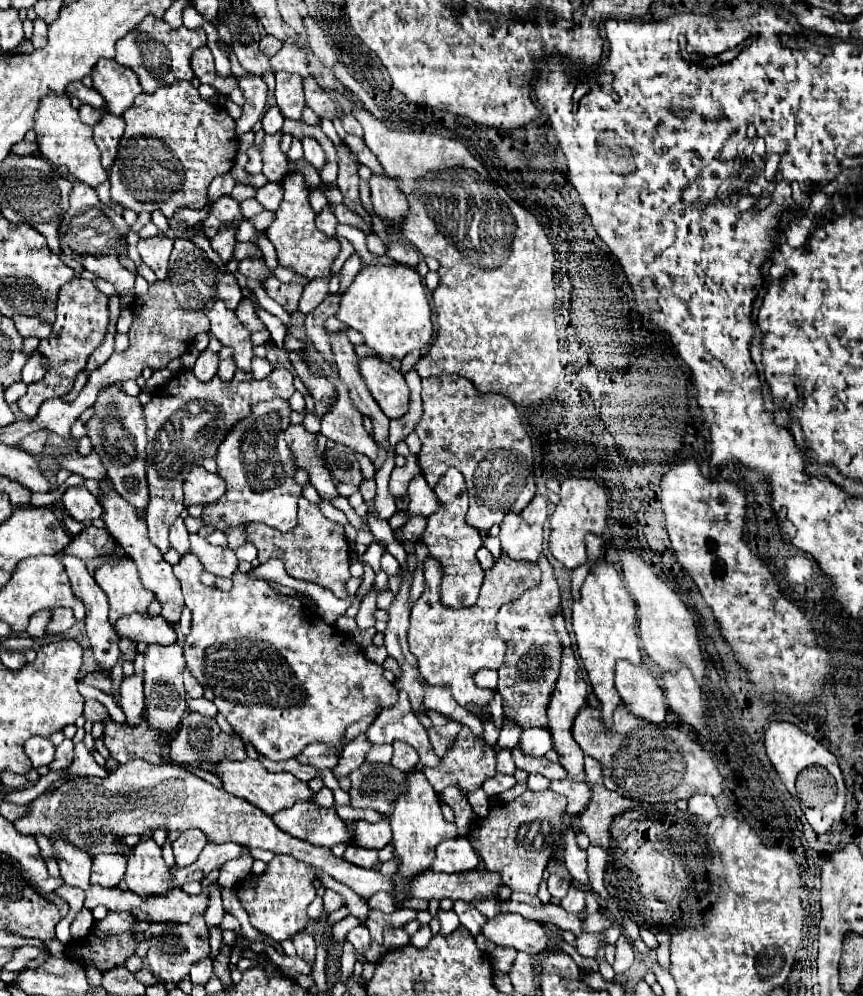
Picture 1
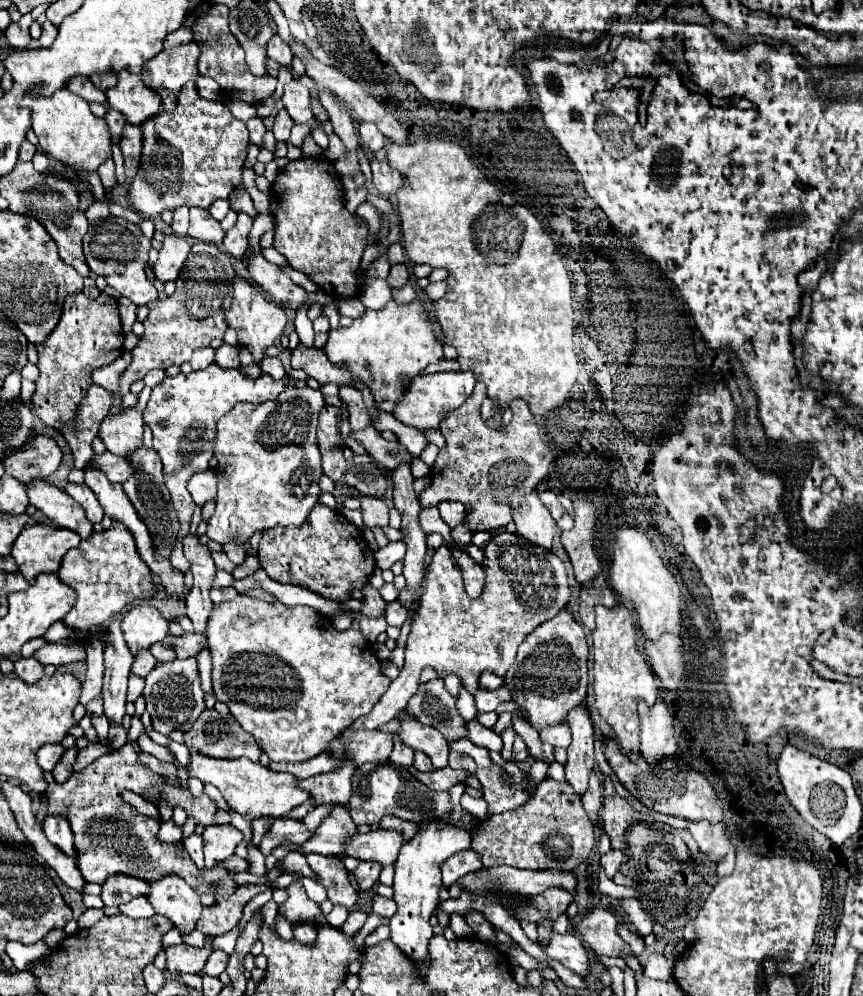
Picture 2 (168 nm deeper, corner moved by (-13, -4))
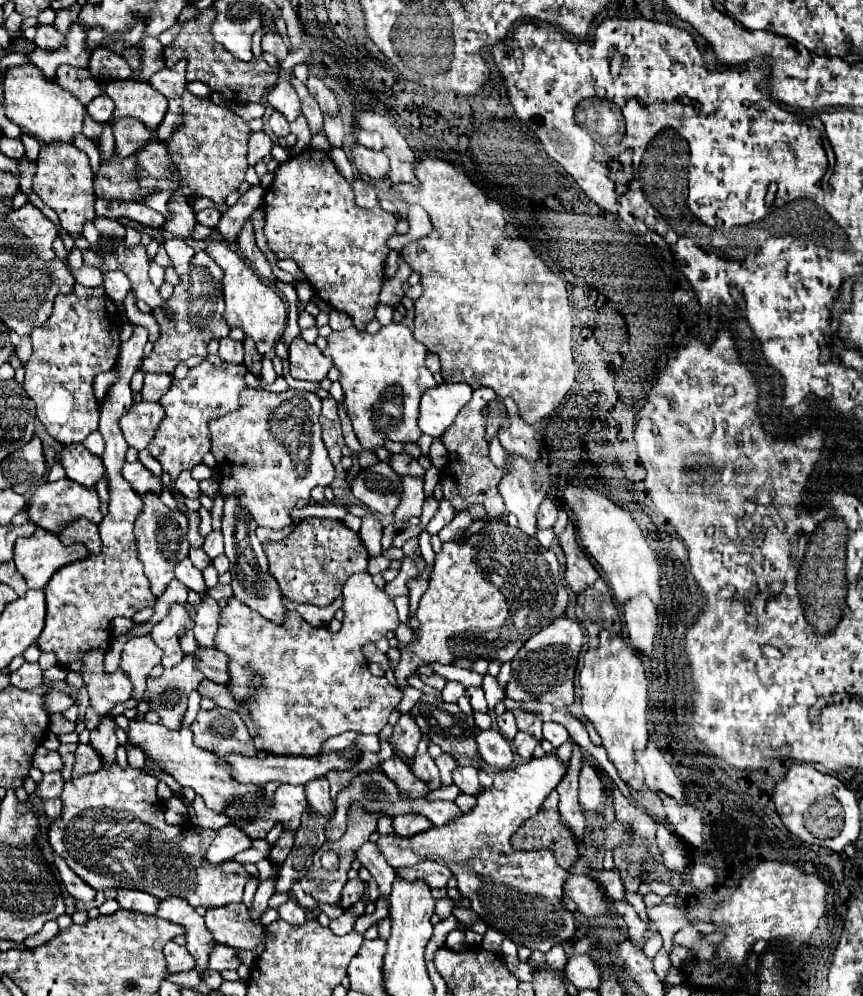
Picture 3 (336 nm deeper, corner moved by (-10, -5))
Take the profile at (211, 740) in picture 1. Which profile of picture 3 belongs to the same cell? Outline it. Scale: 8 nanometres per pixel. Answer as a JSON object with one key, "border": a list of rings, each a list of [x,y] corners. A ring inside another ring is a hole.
{"border":[[[215,707],[211,711],[201,709],[191,725],[191,731],[193,743],[197,747],[207,749],[219,757],[231,753],[253,757],[257,753],[243,719],[229,709],[221,707]]]}

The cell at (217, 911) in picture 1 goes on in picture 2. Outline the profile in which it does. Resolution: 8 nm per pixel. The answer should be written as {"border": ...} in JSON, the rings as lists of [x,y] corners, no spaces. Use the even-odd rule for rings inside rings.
{"border":[[[214,950],[204,966],[204,974],[206,976],[220,976],[226,970],[228,964],[228,954],[224,950]]]}

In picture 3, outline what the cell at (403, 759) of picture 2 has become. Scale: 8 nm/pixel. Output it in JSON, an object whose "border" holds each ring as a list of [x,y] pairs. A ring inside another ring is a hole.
{"border":[[[405,713],[401,715],[401,719],[397,721],[397,725],[393,727],[393,739],[395,739],[395,749],[405,753],[405,755],[415,755],[417,751],[417,743],[421,739],[421,731],[413,719],[413,715]]]}

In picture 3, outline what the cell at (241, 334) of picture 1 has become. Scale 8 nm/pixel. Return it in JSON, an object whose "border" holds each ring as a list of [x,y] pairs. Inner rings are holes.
{"border":[[[211,239],[207,245],[207,253],[223,269],[223,281],[221,281],[223,297],[225,297],[223,319],[231,327],[241,327],[247,337],[253,337],[253,341],[257,343],[257,351],[261,355],[269,353],[275,347],[275,343],[281,339],[281,335],[287,327],[287,307],[285,307],[283,299],[271,287],[267,287],[255,275],[255,271],[249,267],[249,263],[245,263],[243,257],[237,251],[233,251],[233,247],[225,245],[225,241]]]}

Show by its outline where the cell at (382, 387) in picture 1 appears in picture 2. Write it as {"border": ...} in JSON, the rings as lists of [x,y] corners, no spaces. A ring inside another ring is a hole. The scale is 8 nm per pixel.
{"border":[[[438,372],[438,374],[416,376],[412,380],[412,386],[408,386],[408,390],[404,392],[404,398],[396,402],[396,410],[392,414],[402,424],[414,426],[418,430],[438,428],[438,422],[444,416],[444,412],[450,412],[456,406],[460,406],[466,400],[466,396],[472,392],[474,384],[476,384],[476,378],[472,372]]]}

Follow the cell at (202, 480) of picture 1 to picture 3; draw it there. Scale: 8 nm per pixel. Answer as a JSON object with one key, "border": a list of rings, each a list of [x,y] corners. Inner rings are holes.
{"border":[[[181,471],[181,475],[175,479],[175,487],[189,499],[199,499],[199,483],[191,477],[189,471]]]}

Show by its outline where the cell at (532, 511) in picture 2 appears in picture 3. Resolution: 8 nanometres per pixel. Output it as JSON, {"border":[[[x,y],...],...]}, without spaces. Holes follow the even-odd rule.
{"border":[[[491,437],[491,447],[489,447],[489,459],[497,465],[497,467],[505,467],[507,473],[505,477],[501,479],[499,483],[499,493],[501,497],[505,499],[505,505],[507,505],[507,511],[513,513],[517,519],[519,519],[519,529],[527,535],[535,535],[537,533],[537,509],[539,509],[539,503],[541,499],[545,499],[547,491],[549,491],[549,471],[547,471],[547,465],[543,465],[541,459],[537,461],[529,461],[521,455],[515,455],[515,453],[509,453],[507,449],[503,449],[501,441],[495,437]]]}

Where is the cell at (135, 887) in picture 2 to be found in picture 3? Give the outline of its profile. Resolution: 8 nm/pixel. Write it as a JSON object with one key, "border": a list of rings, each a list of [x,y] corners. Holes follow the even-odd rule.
{"border":[[[119,889],[117,891],[117,903],[123,909],[137,911],[137,913],[157,913],[157,901],[153,895],[143,893],[143,891],[133,891],[133,889]]]}

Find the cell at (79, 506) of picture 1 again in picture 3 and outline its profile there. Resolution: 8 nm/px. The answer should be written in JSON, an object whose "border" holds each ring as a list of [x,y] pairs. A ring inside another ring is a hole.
{"border":[[[59,479],[55,483],[41,483],[37,487],[37,491],[33,493],[29,505],[27,505],[27,517],[31,523],[35,523],[37,527],[49,531],[49,533],[55,533],[59,535],[61,533],[61,527],[65,523],[71,523],[73,519],[79,519],[79,517],[85,517],[89,519],[91,523],[101,523],[103,515],[99,511],[99,495],[95,489],[89,489],[89,487],[83,487],[71,479]]]}

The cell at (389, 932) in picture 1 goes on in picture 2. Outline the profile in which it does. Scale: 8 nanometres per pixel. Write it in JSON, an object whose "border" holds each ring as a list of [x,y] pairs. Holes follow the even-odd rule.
{"border":[[[434,818],[432,822],[420,824],[418,834],[402,846],[400,856],[396,860],[394,900],[398,904],[398,910],[390,918],[390,940],[418,964],[428,962],[428,940],[434,936],[428,920],[438,906],[438,892],[442,888],[440,866],[456,850],[464,848],[470,848],[470,834],[456,826],[450,826],[446,820]]]}

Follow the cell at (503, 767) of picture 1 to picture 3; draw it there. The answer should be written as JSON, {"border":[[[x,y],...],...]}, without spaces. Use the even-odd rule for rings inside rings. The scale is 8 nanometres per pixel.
{"border":[[[519,731],[517,737],[513,739],[513,749],[515,749],[515,753],[517,753],[523,761],[529,761],[529,759],[533,759],[533,751],[535,751],[535,747],[537,747],[539,743],[541,743],[541,739],[537,739],[537,737],[529,735],[529,733]]]}

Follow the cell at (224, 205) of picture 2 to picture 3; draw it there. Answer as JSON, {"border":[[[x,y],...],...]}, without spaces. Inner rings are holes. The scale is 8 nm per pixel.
{"border":[[[211,207],[211,209],[203,209],[203,211],[195,211],[195,219],[197,219],[197,223],[207,225],[207,227],[211,227],[211,229],[217,225],[219,217],[221,217],[221,213],[219,213],[215,207]]]}

